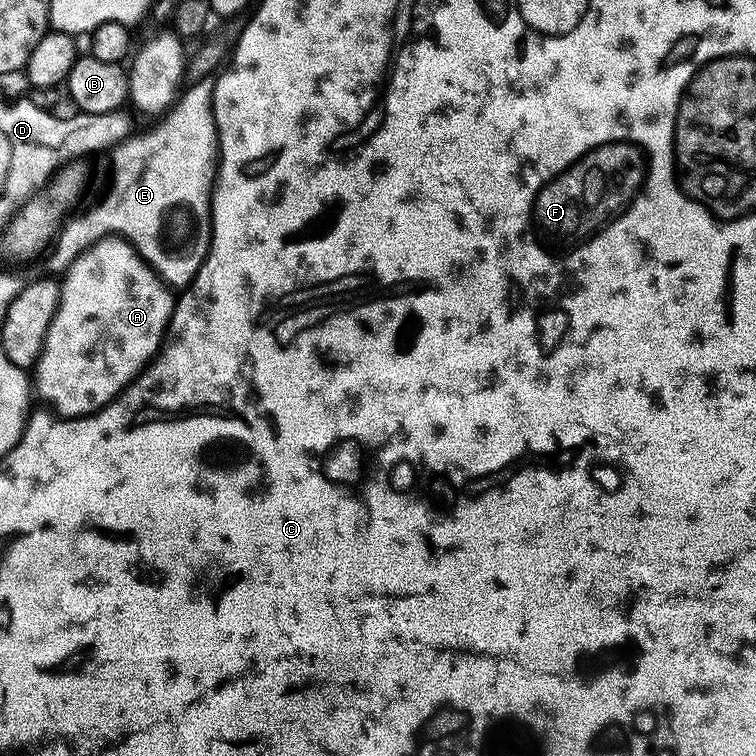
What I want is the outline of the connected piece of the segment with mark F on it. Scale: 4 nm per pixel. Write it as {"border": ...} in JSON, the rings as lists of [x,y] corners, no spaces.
{"border":[[[604,136],[604,140],[596,140],[596,144],[588,144],[584,152],[576,152],[564,168],[556,168],[536,192],[532,192],[532,204],[528,204],[528,220],[524,220],[524,236],[532,240],[532,248],[540,248],[548,260],[568,260],[568,256],[576,256],[580,248],[588,248],[592,240],[600,240],[608,228],[616,228],[632,208],[636,208],[636,200],[648,192],[648,180],[652,180],[652,164],[656,164],[656,156],[652,156],[652,148],[644,144],[644,140],[636,140],[636,136]]]}

